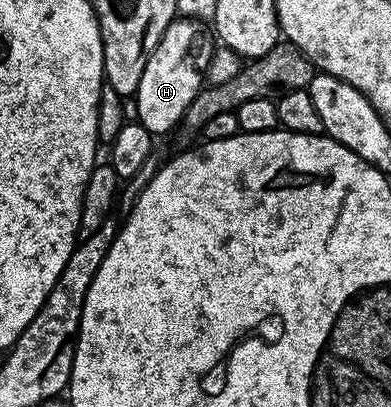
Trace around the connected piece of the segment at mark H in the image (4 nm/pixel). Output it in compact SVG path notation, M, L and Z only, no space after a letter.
M177 19L166 27L158 47L150 55L146 63L146 71L142 71L142 83L138 83L138 91L134 95L136 113L139 124L145 125L153 135L168 133L177 124L183 122L184 112L190 107L202 88L202 65L196 62L196 40L200 33L197 26L188 19Z

